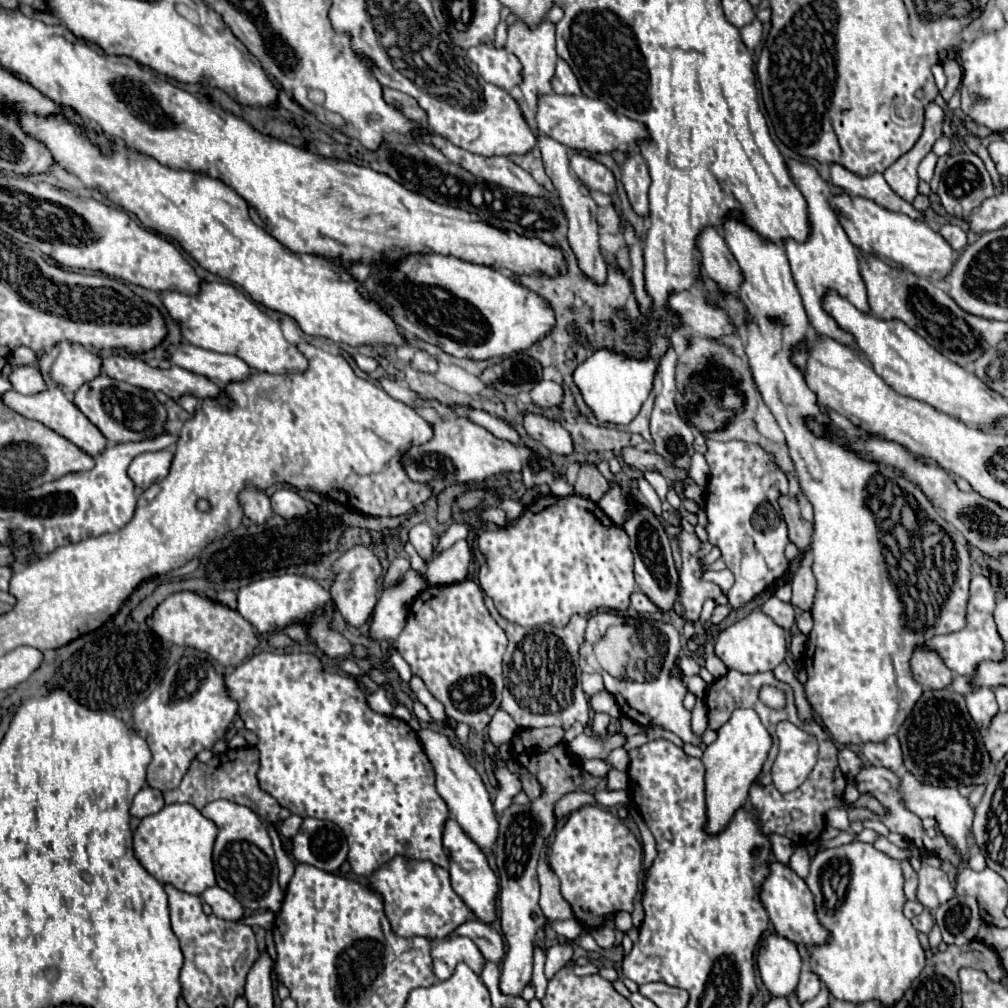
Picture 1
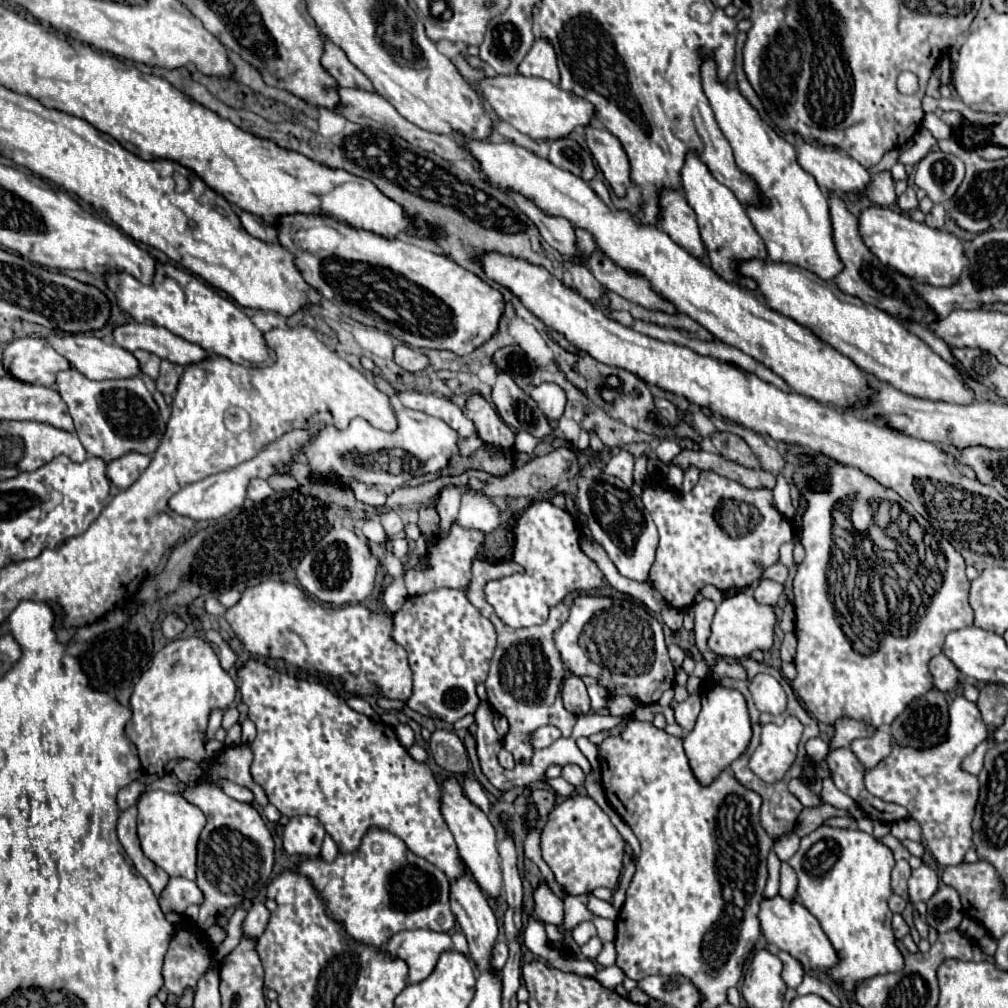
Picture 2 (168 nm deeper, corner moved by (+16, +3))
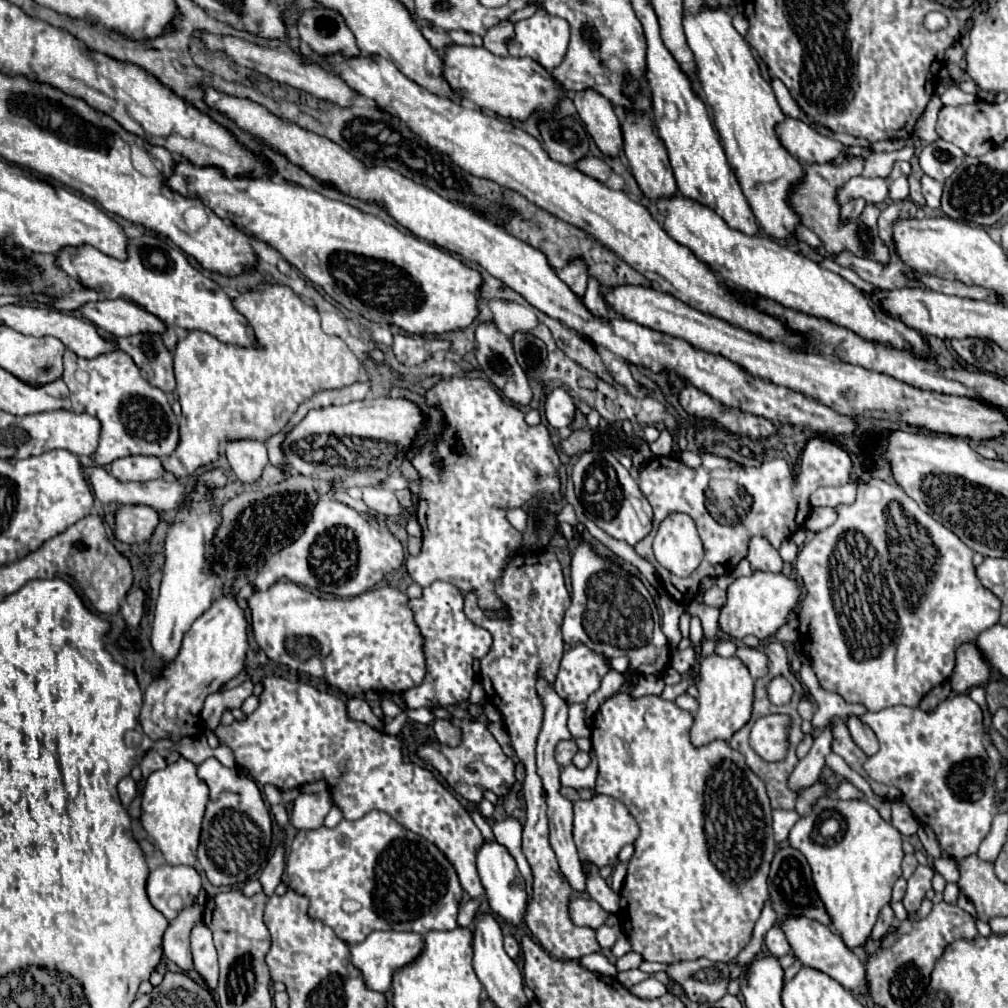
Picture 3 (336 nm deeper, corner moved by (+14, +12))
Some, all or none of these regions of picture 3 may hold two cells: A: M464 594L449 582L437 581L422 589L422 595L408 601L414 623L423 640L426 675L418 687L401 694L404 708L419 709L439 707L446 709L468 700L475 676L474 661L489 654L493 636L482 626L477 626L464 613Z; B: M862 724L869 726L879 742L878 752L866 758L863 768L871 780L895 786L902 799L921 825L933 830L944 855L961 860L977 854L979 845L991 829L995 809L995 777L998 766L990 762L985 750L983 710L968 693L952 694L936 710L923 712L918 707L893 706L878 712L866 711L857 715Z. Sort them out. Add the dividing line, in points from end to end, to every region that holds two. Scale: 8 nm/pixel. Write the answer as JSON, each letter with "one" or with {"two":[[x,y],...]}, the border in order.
{"A":"one","B":"one"}

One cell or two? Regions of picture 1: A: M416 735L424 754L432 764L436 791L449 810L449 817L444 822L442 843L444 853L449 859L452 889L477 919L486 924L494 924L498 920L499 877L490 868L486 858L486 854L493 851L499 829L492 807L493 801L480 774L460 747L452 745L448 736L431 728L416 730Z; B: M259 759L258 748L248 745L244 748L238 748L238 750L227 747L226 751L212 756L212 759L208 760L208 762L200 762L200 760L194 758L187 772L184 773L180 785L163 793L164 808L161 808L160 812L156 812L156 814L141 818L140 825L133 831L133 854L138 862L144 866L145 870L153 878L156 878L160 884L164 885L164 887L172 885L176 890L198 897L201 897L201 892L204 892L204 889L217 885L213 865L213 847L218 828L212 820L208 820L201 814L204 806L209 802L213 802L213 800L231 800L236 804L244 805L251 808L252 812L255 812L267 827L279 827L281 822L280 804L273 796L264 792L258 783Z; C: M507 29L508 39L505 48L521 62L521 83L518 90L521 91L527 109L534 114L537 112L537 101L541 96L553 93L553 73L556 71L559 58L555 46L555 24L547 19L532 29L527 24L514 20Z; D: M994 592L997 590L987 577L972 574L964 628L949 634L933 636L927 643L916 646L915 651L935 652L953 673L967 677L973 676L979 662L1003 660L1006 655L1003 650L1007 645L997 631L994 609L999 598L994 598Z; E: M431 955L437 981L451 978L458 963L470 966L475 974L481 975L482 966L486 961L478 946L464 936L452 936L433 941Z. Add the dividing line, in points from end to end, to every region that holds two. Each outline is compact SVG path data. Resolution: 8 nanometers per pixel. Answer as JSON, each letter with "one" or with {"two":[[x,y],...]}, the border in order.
{"A":{"two":[[449,817],[459,825],[485,854]]},"B":{"two":[[165,805],[175,802],[190,803],[200,811]]},"C":"one","D":"one","E":"one"}

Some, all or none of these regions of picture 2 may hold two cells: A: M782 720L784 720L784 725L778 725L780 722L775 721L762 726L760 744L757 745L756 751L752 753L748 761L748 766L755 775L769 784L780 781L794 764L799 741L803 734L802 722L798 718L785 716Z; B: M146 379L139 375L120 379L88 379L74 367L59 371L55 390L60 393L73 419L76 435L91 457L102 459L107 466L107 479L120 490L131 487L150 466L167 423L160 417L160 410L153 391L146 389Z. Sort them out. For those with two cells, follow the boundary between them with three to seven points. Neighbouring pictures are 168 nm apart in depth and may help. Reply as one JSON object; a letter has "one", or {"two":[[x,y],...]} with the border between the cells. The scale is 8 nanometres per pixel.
{"A":"one","B":{"two":[[150,456],[131,450],[106,465]]}}

